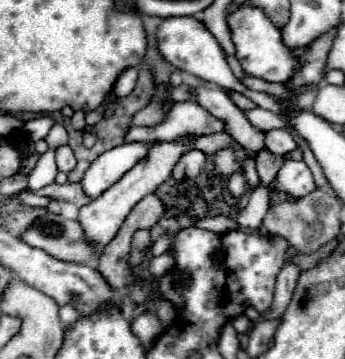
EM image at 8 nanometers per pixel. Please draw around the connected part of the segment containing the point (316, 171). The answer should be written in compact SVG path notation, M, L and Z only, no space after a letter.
M302 143L302 149L304 149L304 151L302 151L302 153L304 153L304 161L306 161L306 163L308 163L308 167L312 169L312 175L314 175L314 179L316 179L316 185L322 189L324 185L328 185L328 183L326 183L326 177L324 177L324 173L322 173L322 169L320 169L320 165L318 165L316 161L312 161L312 159L310 159L310 155L308 155L308 151L306 151L304 143Z

